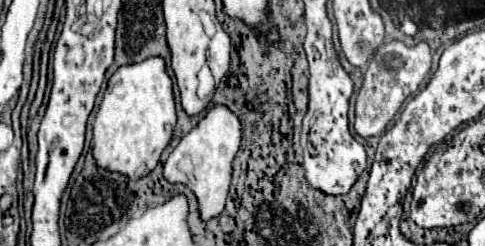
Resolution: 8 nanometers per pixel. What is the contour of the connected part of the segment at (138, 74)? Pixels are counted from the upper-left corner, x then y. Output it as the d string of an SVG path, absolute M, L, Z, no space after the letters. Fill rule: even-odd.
M148 58L140 64L118 68L108 80L104 100L94 118L92 154L100 168L126 174L130 180L148 176L160 162L162 150L176 126L176 106L172 80L164 70L162 58Z

